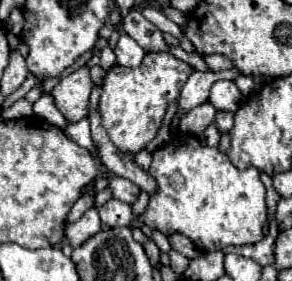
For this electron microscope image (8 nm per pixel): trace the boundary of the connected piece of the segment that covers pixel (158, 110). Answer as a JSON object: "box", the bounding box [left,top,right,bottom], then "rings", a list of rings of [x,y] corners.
{"box":[100,53,194,153],"rings":[[[148,53],[136,69],[114,65],[104,77],[100,95],[102,125],[108,131],[110,141],[120,151],[136,153],[144,149],[156,137],[168,103],[180,95],[180,89],[192,71],[194,69],[188,63],[172,57],[170,53]]]}

